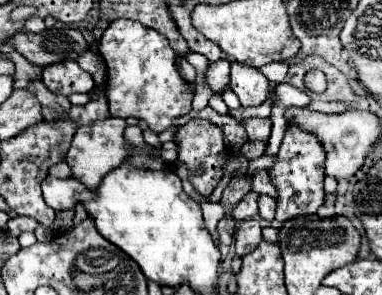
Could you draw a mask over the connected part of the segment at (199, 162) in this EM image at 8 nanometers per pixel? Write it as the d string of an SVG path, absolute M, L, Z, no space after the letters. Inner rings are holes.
M191 119L187 125L182 126L175 133L175 137L179 139L179 159L187 165L189 169L189 181L191 185L201 191L203 197L209 197L213 193L213 189L219 185L221 177L223 177L223 167L227 163L231 153L224 144L224 135L220 127L205 121L205 119ZM201 167L201 173L195 173L195 169Z

